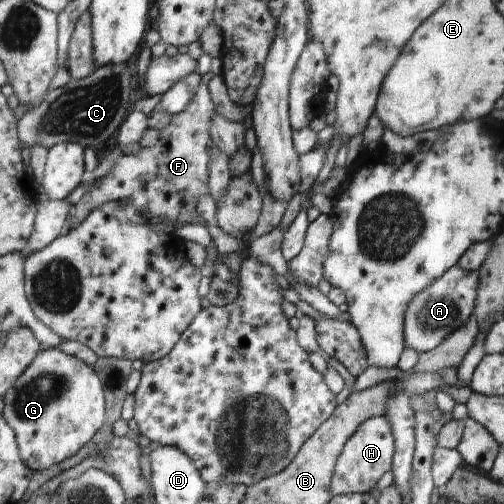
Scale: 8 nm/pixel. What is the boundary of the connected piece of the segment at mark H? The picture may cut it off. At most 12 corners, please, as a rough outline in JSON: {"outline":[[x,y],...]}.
{"outline":[[372,417],[338,458],[334,496],[372,490],[392,469],[394,435]]}

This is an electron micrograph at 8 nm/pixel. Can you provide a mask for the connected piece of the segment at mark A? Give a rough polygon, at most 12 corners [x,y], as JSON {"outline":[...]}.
{"outline":[[454,265],[410,301],[406,346],[436,348],[473,314],[479,270]]}

